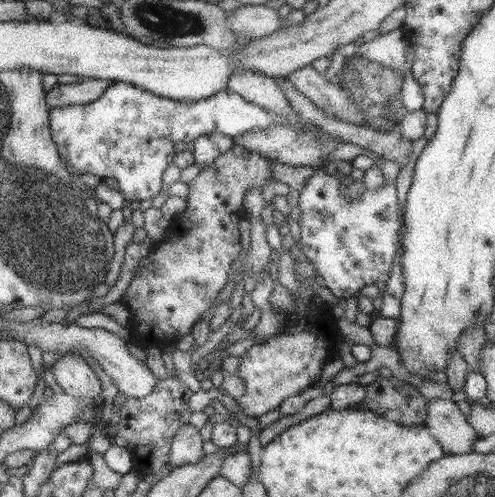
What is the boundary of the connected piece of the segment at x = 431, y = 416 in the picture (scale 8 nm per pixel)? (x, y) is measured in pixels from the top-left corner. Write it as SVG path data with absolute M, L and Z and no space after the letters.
M435 398L427 401L426 416L426 427L434 438L441 442L446 455L474 452L473 446L479 437L474 428L468 424L466 415L451 398Z

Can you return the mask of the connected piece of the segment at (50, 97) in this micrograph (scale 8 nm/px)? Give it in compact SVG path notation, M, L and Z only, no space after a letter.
M85 78L81 84L59 84L47 92L47 104L50 108L61 108L72 104L87 105L98 100L106 92L112 81Z

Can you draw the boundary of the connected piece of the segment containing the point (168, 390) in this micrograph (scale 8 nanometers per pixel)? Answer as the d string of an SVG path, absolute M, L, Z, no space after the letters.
M176 377L157 379L150 394L144 398L126 398L121 409L118 409L120 419L111 428L114 436L122 436L128 442L126 447L133 456L133 470L141 480L145 478L158 478L166 476L175 467L169 463L169 450L174 435L187 425L192 412L189 411L188 401L193 390L188 388Z

